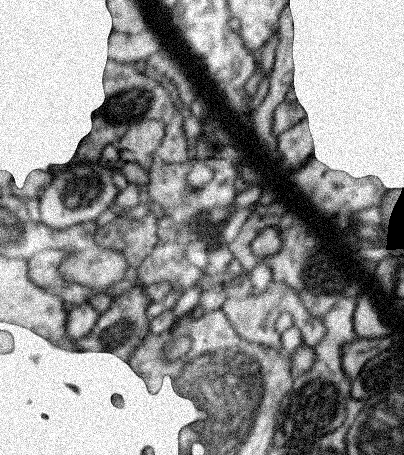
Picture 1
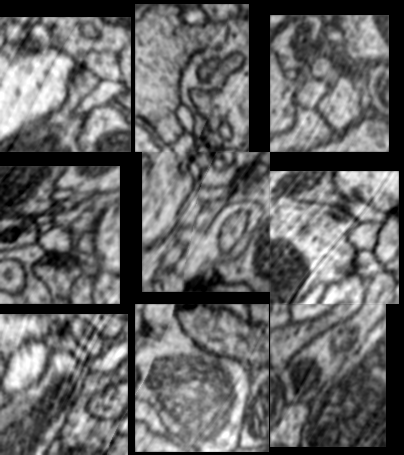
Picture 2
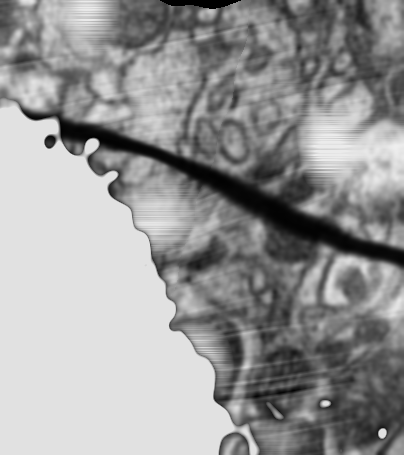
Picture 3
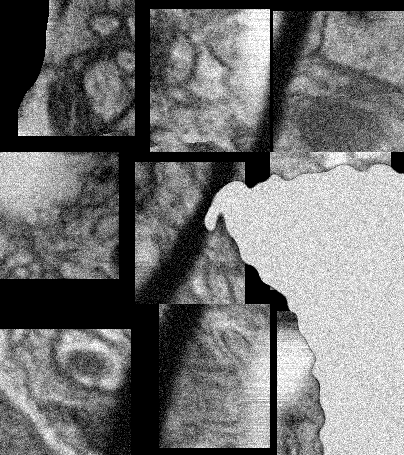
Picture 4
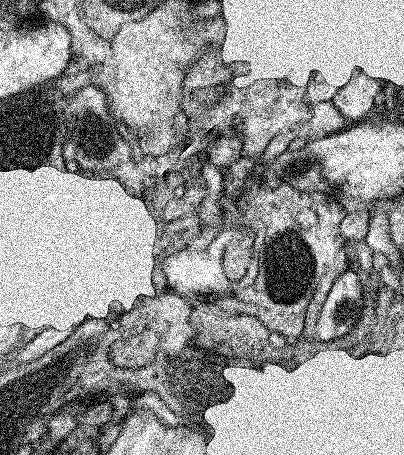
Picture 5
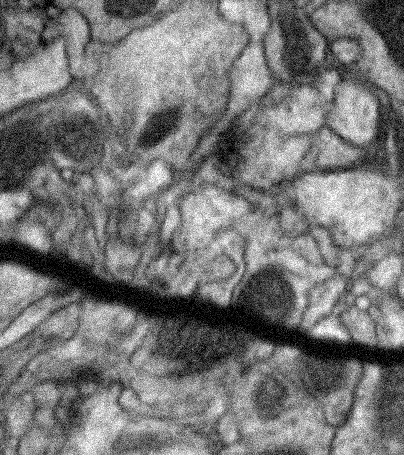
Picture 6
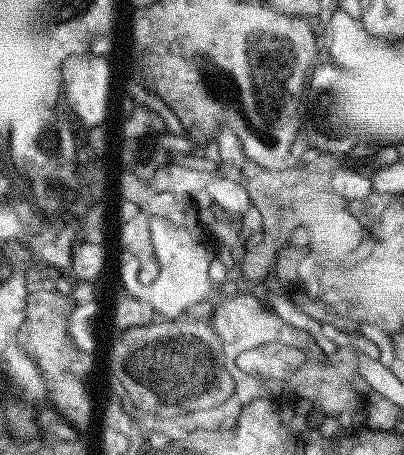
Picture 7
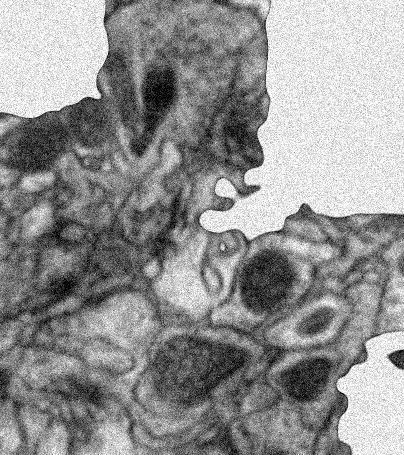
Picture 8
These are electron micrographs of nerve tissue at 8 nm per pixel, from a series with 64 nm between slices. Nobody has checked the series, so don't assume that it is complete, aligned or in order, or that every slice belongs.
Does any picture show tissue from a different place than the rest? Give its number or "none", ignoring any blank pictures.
none

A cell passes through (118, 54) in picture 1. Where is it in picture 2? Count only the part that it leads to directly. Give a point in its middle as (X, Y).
(107, 93)

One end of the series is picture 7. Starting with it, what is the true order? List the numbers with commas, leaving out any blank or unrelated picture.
7, 8, 6, 4, 5, 2, 3, 1

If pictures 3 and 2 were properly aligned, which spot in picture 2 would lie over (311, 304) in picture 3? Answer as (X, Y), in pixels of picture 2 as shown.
(284, 323)

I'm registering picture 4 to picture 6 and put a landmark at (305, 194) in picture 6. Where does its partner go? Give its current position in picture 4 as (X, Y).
(94, 169)

